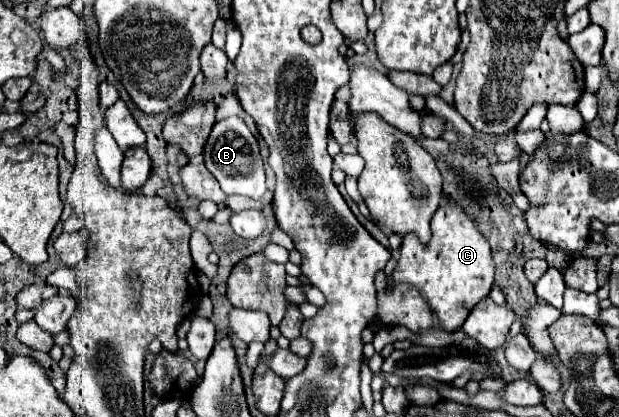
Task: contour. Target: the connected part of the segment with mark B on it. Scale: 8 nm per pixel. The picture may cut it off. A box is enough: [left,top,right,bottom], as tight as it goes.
[202,116,266,200]

